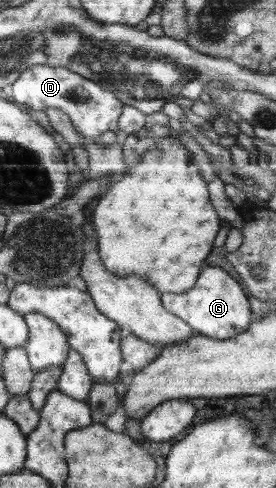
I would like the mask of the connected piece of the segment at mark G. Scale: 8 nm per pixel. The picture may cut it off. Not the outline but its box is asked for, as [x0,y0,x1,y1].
[161,265,253,340]

